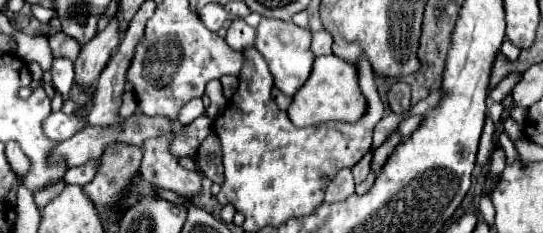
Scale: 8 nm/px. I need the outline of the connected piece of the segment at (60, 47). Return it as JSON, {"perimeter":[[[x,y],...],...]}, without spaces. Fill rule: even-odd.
{"perimeter":[[[62,31],[48,37],[48,43],[50,43],[50,49],[52,49],[54,57],[68,57],[72,61],[78,57],[80,43],[76,43],[76,39],[72,39],[72,37],[64,37]]]}

